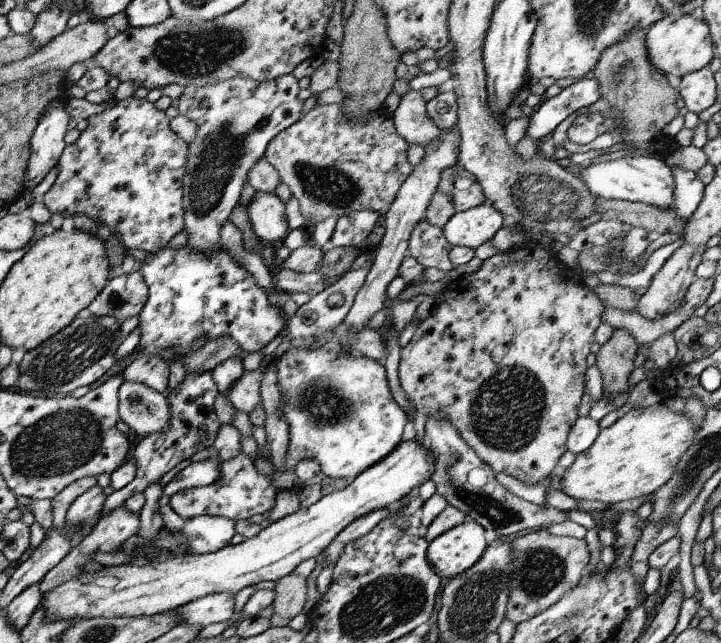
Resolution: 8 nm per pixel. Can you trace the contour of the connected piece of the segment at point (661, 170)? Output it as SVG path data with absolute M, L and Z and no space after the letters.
M622 157L609 162L598 162L584 168L582 182L596 197L646 203L661 209L672 209L675 193L673 170L662 159L654 157Z

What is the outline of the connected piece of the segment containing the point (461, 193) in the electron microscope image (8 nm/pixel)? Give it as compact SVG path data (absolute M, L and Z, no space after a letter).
M459 161L441 172L437 190L449 195L456 213L481 205L486 199L477 178Z

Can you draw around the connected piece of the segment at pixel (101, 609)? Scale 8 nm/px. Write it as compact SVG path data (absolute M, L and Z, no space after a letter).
M416 439L405 440L392 450L391 454L380 462L369 466L355 479L351 480L346 488L323 495L320 500L308 508L300 508L295 513L286 515L262 529L255 537L246 539L237 545L228 545L213 553L203 555L182 555L170 561L152 561L141 567L131 564L120 564L103 567L94 574L83 572L78 578L63 582L56 589L42 597L40 607L45 606L47 621L74 621L75 619L91 619L94 617L143 617L176 610L193 600L205 597L212 593L240 592L246 587L264 582L264 580L280 580L290 575L294 568L308 558L317 557L344 530L351 522L361 516L375 511L386 509L398 500L406 500L414 488L431 479L435 469L435 454L428 448L426 442L420 443Z

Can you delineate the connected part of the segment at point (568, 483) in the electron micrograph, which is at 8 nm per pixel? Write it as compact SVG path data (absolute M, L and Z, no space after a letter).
M659 402L657 405L644 407L640 410L632 409L611 426L603 428L592 446L579 452L574 463L560 472L561 491L579 502L582 500L598 500L604 504L652 495L672 476L676 463L683 456L685 450L691 447L695 434L700 428L687 418L685 412L675 414L670 412L666 405Z

